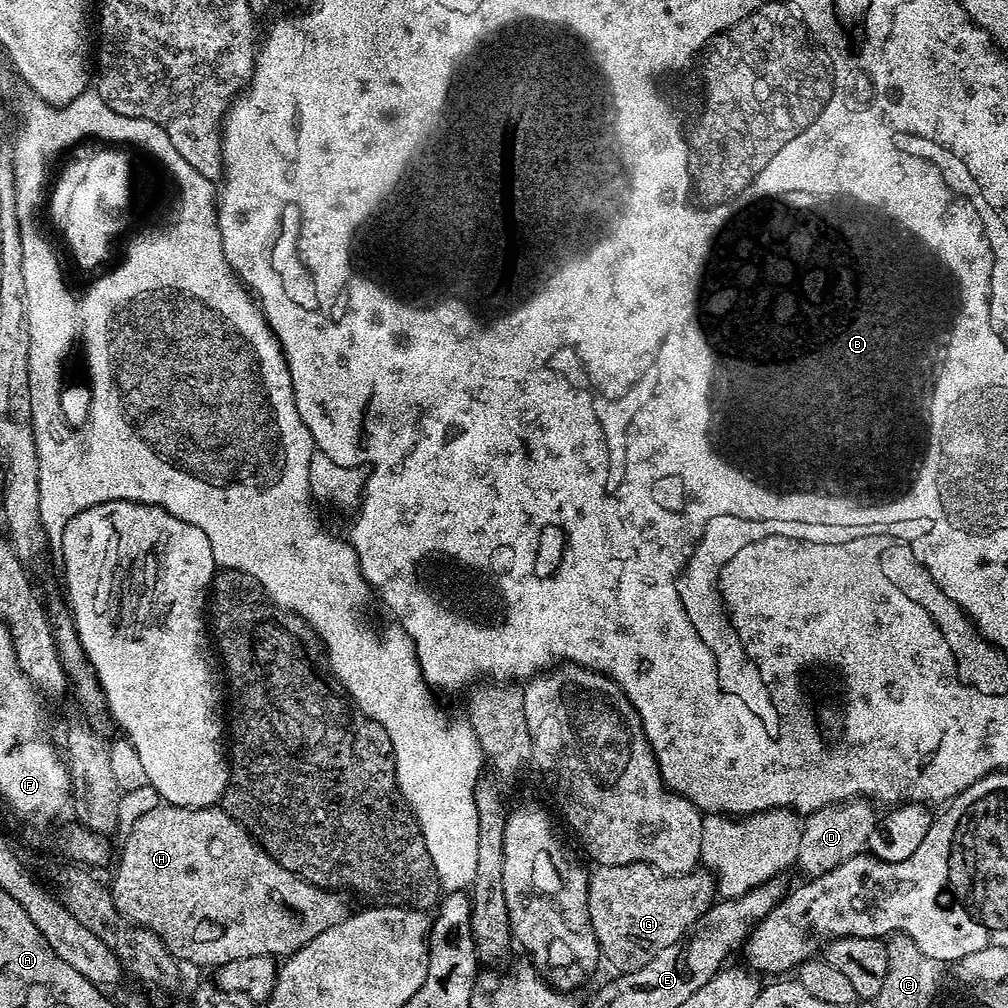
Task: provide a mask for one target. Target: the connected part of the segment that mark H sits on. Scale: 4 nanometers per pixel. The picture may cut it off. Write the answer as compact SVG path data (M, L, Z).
M163 802L157 803L157 808L148 808L132 824L124 845L120 848L120 861L116 864L116 873L110 879L114 906L135 924L140 924L146 930L158 934L162 942L175 956L177 961L188 964L201 964L209 970L215 969L226 962L234 962L238 958L254 958L255 956L271 956L273 958L287 958L298 949L306 946L311 939L317 938L324 930L338 925L350 915L348 908L349 899L339 896L328 895L324 892L315 892L307 884L300 884L299 880L293 879L284 869L277 868L277 863L270 854L255 838L243 828L230 814L224 812L223 807L213 806L210 808L187 808L186 806L174 806Z

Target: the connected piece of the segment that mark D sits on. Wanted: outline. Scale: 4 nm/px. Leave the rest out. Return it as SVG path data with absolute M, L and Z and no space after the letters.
M853 798L837 804L827 804L809 813L802 824L803 834L799 840L797 856L797 865L806 872L804 874L809 877L821 876L851 857L861 855L878 819L878 812L874 808L875 805L867 799Z

